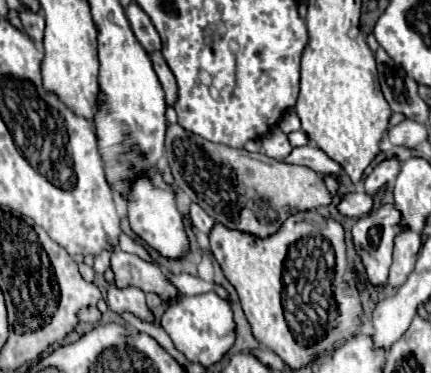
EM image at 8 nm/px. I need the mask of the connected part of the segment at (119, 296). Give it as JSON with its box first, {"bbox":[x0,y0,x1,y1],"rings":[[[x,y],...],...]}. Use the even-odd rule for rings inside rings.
{"bbox":[107,282,153,322],"rings":[[[115,282],[107,284],[107,304],[113,312],[131,312],[139,316],[145,322],[151,322],[153,316],[145,304],[145,294],[137,286],[127,286],[127,288],[117,288]]]}

